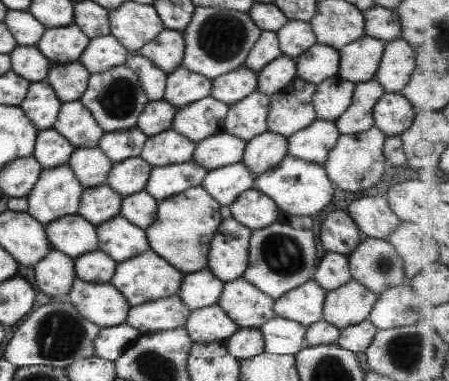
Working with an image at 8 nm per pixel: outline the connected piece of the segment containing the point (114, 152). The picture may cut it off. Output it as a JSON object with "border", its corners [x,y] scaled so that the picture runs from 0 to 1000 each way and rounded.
{"border":[[[301,331],[287,339],[234,346],[218,370],[218,388],[252,428],[278,415],[307,412],[327,357]]]}

